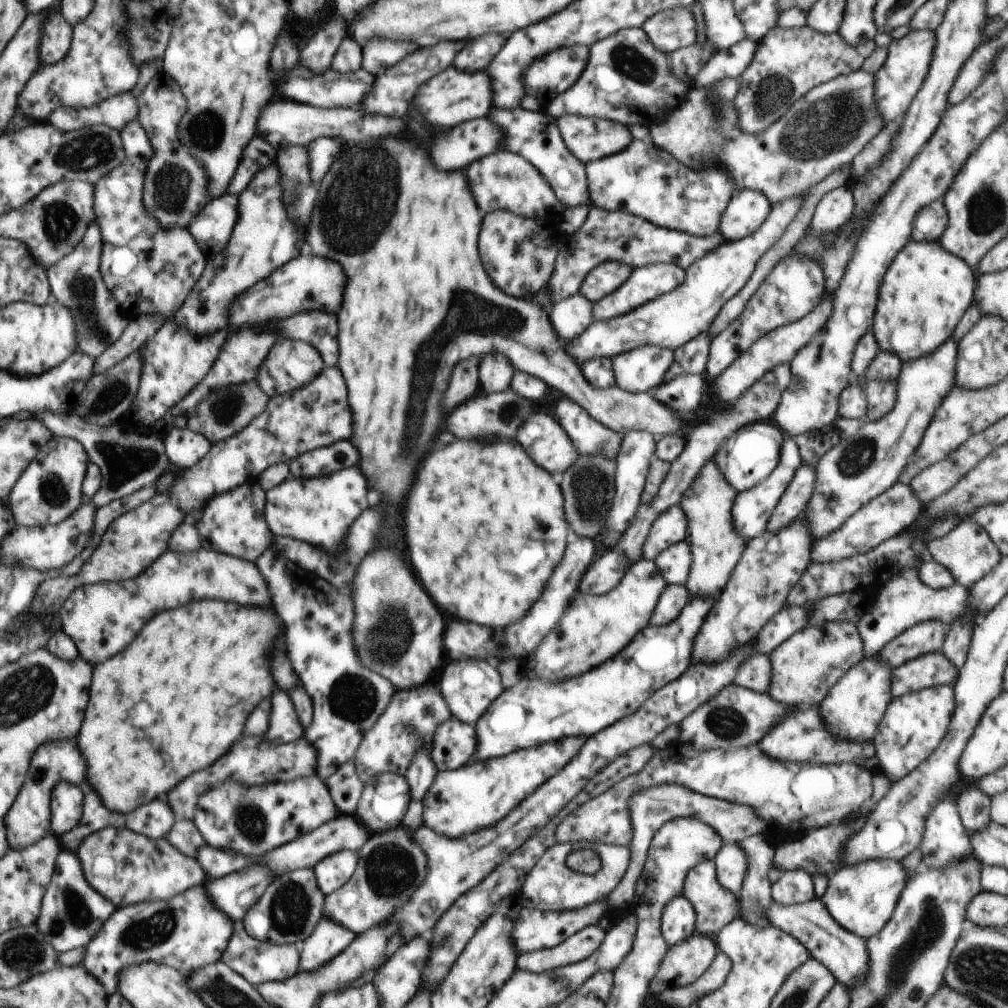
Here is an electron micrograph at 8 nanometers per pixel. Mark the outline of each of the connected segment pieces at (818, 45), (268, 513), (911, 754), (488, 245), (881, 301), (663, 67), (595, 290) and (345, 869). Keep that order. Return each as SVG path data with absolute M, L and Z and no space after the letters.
M808 25L770 29L757 43L752 62L739 76L740 86L734 99L738 126L750 135L763 133L812 88L860 69L875 47L874 39L851 45L838 33L824 34Z
M348 468L342 472L334 472L317 479L299 479L290 476L278 486L265 492L265 515L268 528L277 537L292 537L298 540L312 543L323 548L329 555L338 555L343 551L343 540L349 526L362 512L368 508L368 492L366 492L366 480L360 474L358 468Z
M952 684L925 688L893 698L871 740L875 756L880 760L880 771L896 782L918 768L946 736L955 706Z
M504 209L486 213L478 236L480 258L488 276L502 292L512 296L522 294L524 300L533 300L547 286L563 238L559 232L560 223L560 217L554 215L543 219L528 218Z
M910 240L900 252L897 252L879 288L871 328L879 350L895 354L902 363L927 357L953 336L966 309L973 304L975 288L976 274L965 260L949 253L941 247L939 242L927 243Z
M630 27L627 29L620 29L618 32L595 42L589 48L589 61L587 62L584 72L580 75L580 78L560 96L557 96L552 102L546 105L546 112L552 115L555 119L560 118L564 115L578 115L583 117L592 117L599 119L611 120L617 123L622 123L627 127L630 124L641 124L646 126L652 126L662 120L663 117L667 116L667 112L670 113L674 109L679 107L679 104L684 100L687 92L690 89L694 89L694 78L693 77L681 77L675 75L669 65L669 57L665 55L661 50L656 48L656 45L647 37L647 34L642 30L642 27Z
M606 261L594 267L582 281L580 294L595 303L622 286L633 268L616 261Z
M344 849L318 862L313 869L319 889L327 895L345 885L356 870L358 857L357 851Z

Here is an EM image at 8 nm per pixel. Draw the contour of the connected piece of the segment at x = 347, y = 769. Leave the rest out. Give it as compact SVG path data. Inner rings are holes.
M355 760L345 762L336 774L329 776L325 785L340 814L354 815L364 786L356 772Z

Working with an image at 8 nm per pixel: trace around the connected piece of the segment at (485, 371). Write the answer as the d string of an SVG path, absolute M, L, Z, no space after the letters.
M494 354L494 356L482 358L482 362L480 362L480 382L482 382L484 392L494 394L510 388L512 376L514 376L514 368L504 356Z

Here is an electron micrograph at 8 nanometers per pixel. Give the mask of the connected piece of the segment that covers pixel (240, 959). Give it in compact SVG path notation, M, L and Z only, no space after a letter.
M237 920L233 924L233 936L229 940L228 950L224 952L223 961L234 972L241 973L251 985L257 987L268 981L283 981L292 978L300 971L300 957L300 945L271 945L260 942L252 938L252 935L245 929L243 920Z

